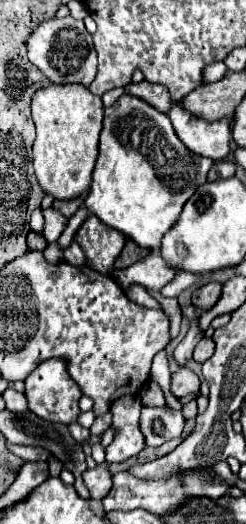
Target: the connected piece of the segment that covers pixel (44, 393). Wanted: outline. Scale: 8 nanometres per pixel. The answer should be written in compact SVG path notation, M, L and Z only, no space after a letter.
M51 358L51 360L39 364L25 378L25 398L27 398L29 410L51 422L73 424L81 414L81 410L79 410L81 396L83 396L81 388L71 380L71 376L65 370L65 362L57 360L57 358Z

